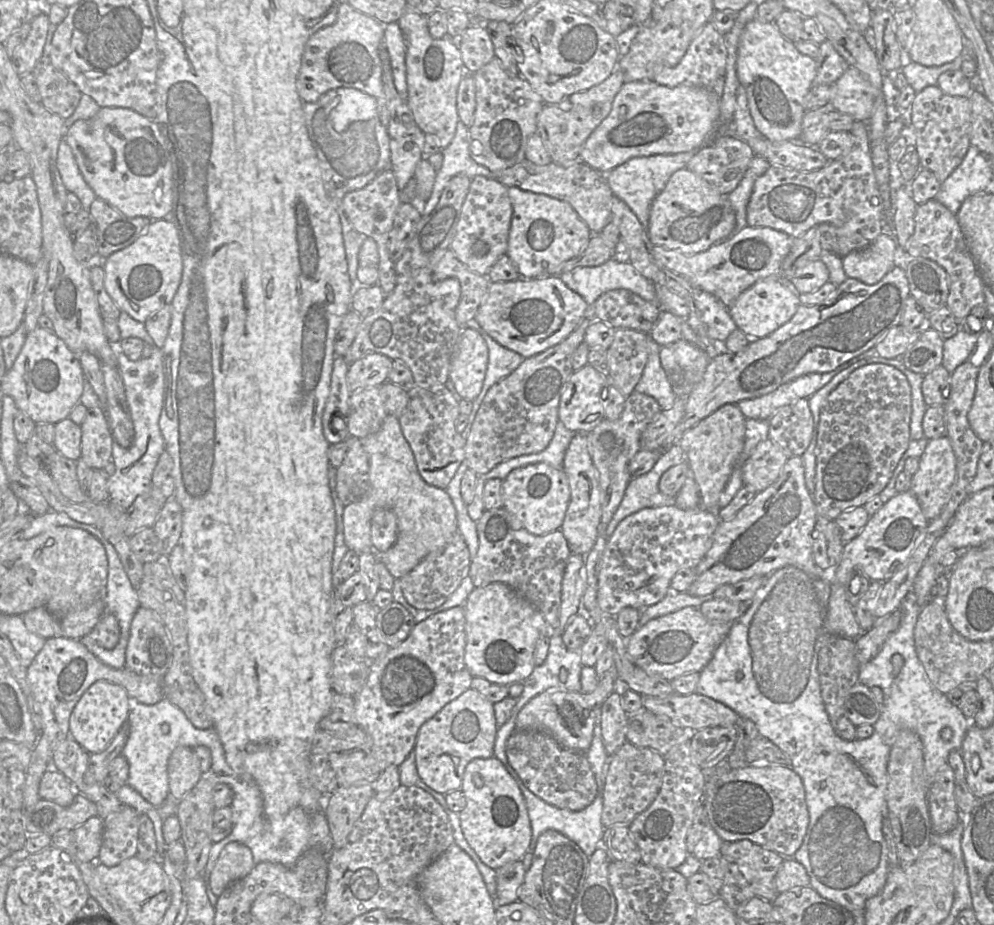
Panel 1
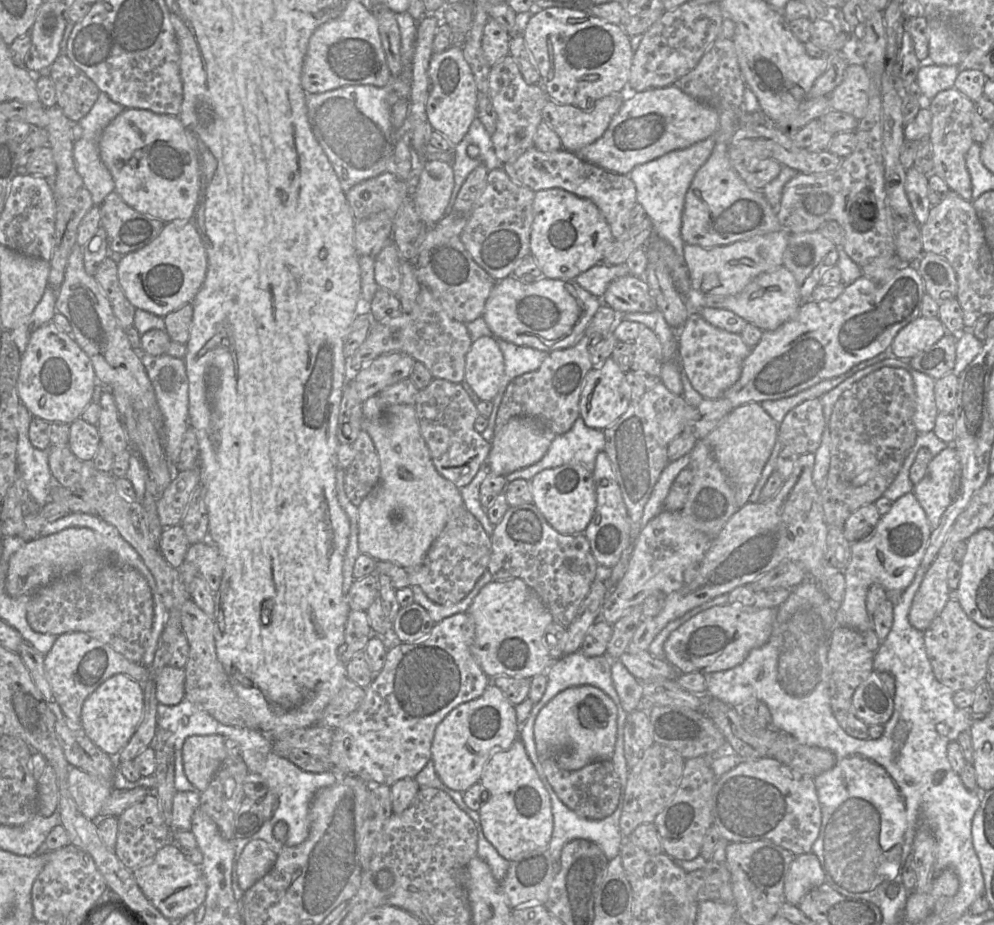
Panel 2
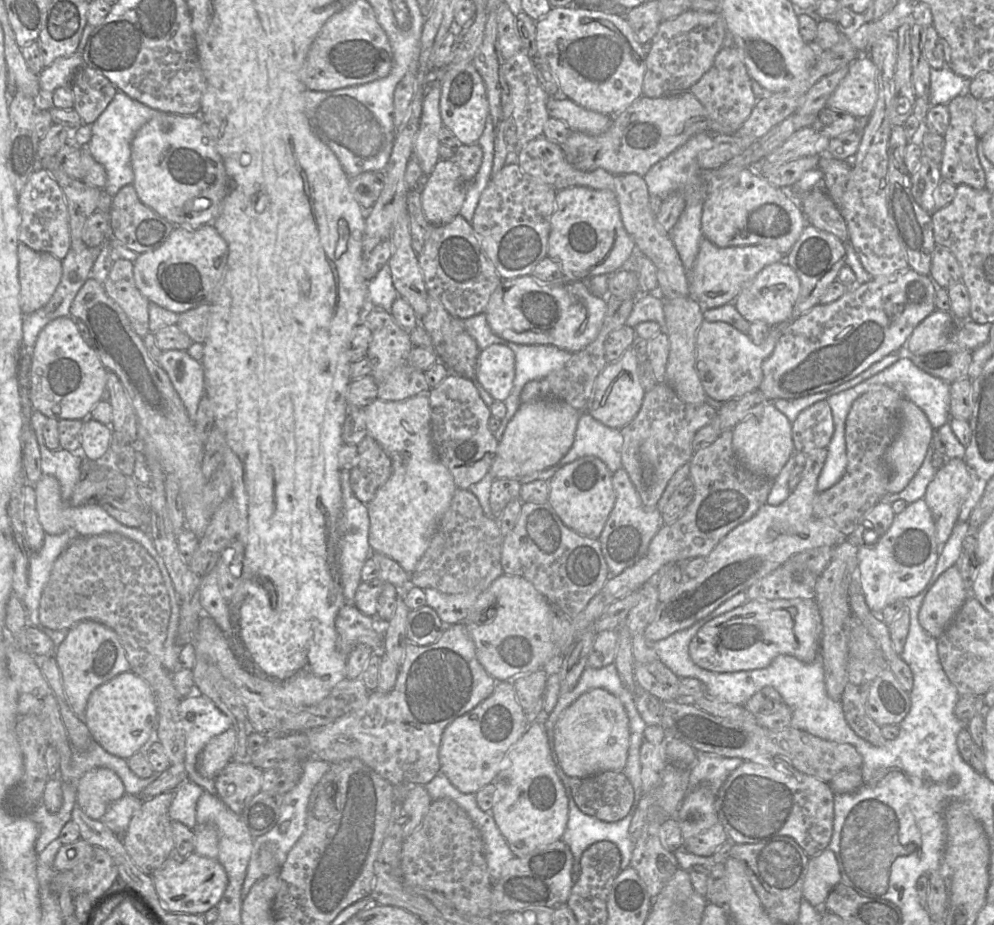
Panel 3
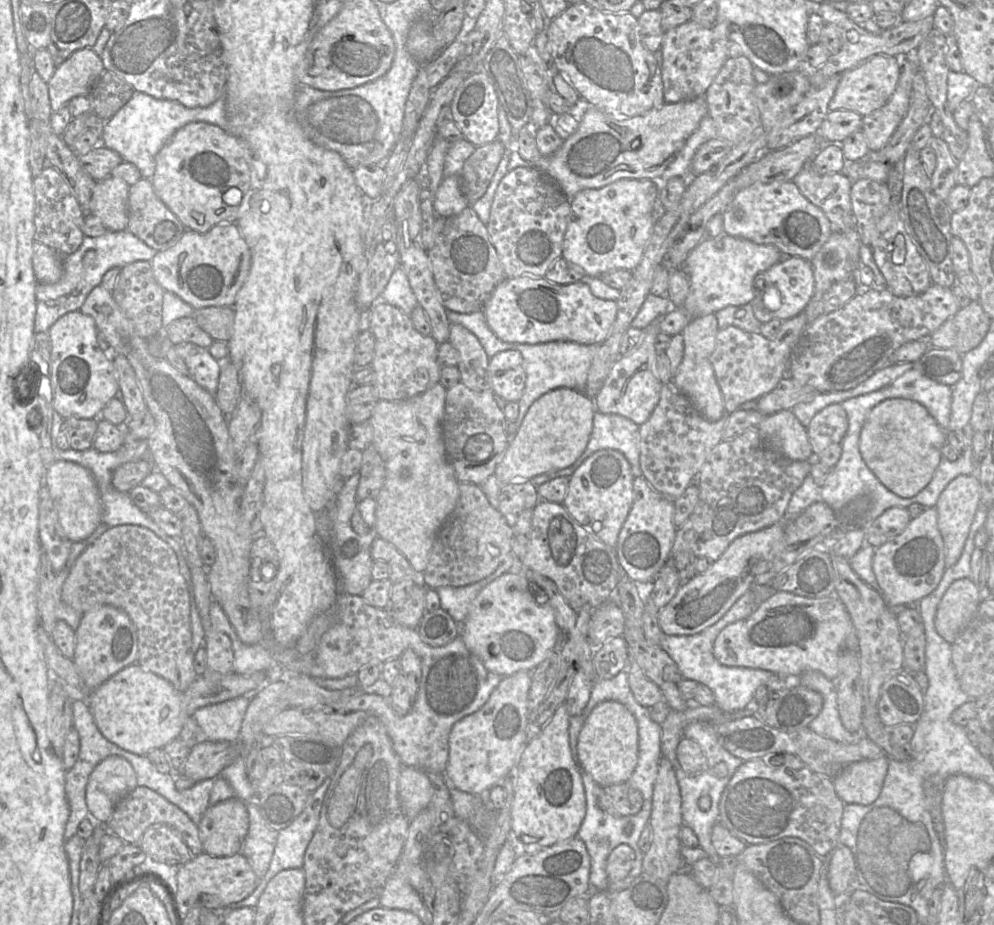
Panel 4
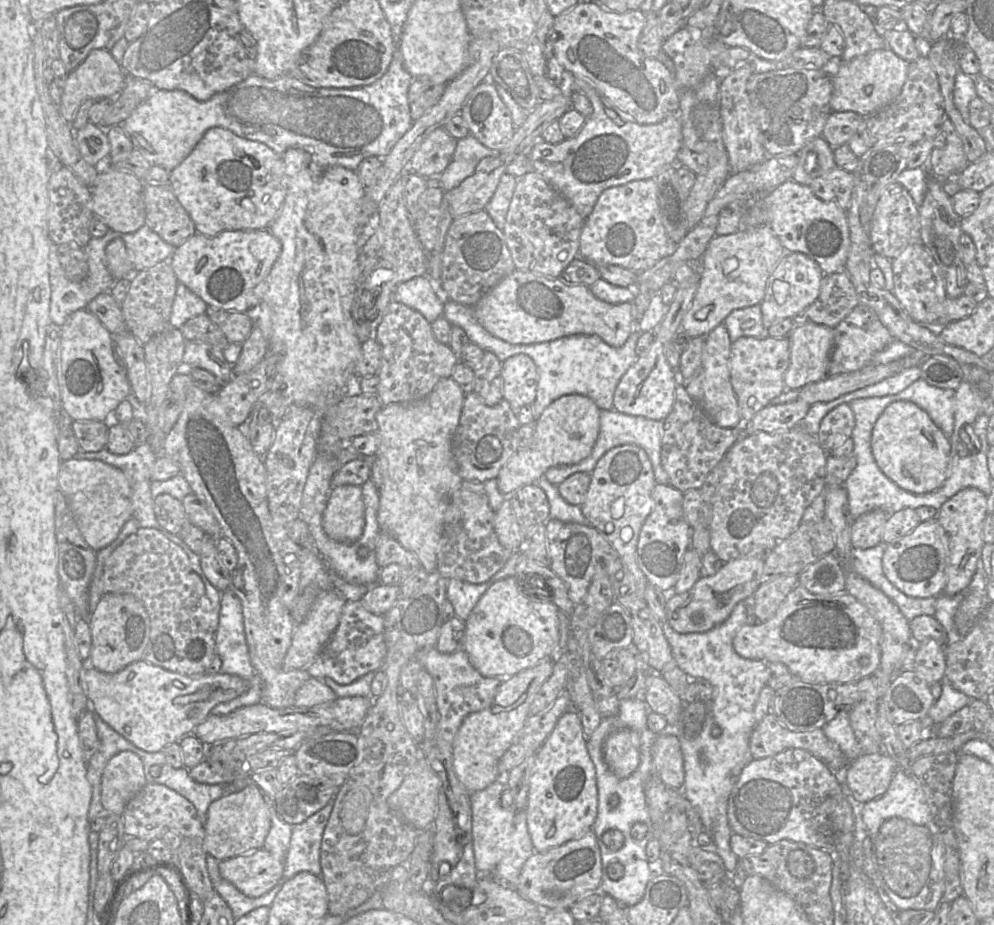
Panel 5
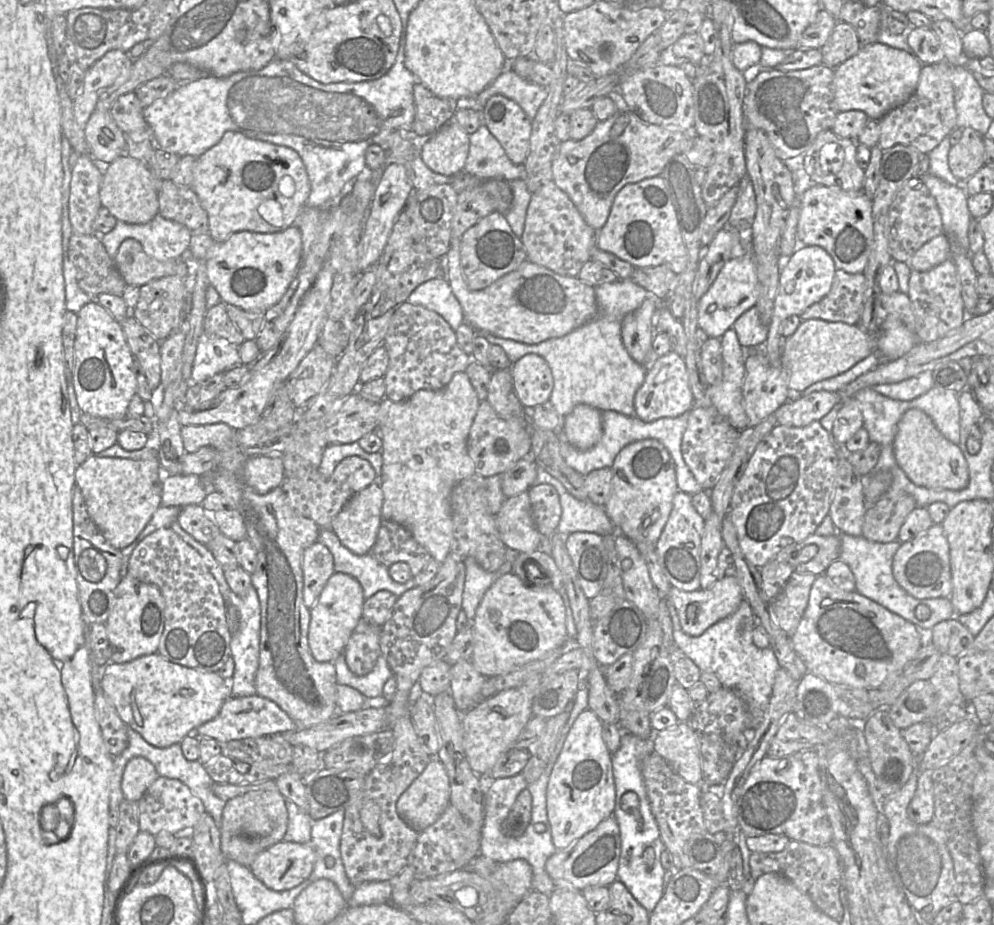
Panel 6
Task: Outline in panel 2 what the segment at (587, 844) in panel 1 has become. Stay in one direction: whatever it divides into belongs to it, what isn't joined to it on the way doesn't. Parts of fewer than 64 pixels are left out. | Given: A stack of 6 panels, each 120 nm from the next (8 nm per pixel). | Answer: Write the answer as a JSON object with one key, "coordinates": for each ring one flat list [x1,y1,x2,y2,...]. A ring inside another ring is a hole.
{"coordinates":[[552,791,549,794,553,831,547,848,557,860,563,846,577,839,598,844,609,861,619,856,625,839,619,828,620,807,604,819,591,820,567,808]]}

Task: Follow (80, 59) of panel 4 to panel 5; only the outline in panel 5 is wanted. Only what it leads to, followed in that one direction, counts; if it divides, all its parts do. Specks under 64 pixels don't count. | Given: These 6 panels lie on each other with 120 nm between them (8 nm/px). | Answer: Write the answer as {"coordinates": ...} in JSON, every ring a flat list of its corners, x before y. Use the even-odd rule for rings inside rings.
{"coordinates":[[105,48,93,49,86,59,74,70,70,71,61,91,60,111,69,122,84,101,88,99,100,100,108,97,117,97,128,75,118,62]]}

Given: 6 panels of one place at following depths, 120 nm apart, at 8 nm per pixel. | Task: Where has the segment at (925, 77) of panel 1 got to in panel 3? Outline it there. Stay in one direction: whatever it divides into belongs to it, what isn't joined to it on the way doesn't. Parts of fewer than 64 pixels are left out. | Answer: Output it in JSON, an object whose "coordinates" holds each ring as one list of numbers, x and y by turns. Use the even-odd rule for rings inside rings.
{"coordinates":[[947,66,942,69,932,68,928,97,930,104,947,104,954,97,967,92,968,82,969,79,956,74]]}

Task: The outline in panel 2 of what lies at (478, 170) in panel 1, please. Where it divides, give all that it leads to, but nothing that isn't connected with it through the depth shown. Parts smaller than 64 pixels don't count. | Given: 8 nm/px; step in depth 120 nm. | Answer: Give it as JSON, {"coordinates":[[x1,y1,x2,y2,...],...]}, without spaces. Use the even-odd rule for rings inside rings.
{"coordinates":[[477,118,474,119,474,121,471,123,468,132,461,140,461,142,459,142,455,147,452,148,454,151,454,161,451,166,453,169,453,176,454,176,454,188,451,194,449,207,452,207,455,198,467,176,479,165,484,165,488,170,494,170,496,168,503,166,503,164,501,164,501,162,498,160,498,158,494,153,491,142,491,135,487,132,486,128],[464,140,469,140,469,142,465,147,467,153,462,153,462,158,460,159,457,158,457,148,459,144]]}

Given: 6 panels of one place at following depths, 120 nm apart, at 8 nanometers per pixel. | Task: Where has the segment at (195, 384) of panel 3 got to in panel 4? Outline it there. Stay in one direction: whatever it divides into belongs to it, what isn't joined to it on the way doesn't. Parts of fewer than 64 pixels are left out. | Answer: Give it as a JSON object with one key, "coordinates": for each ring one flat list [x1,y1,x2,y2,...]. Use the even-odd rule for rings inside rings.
{"coordinates":[[182,343,175,348,177,355,186,363,189,376,202,388,215,395,222,365,210,354,208,348,193,343]]}

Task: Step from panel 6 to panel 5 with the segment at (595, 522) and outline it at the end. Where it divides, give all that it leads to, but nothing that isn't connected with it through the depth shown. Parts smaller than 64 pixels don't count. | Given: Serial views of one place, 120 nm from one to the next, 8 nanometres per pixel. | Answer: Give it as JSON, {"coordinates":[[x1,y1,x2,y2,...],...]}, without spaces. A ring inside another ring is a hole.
{"coordinates":[[541,477,535,483,546,494,550,506,550,518,565,523,576,523,589,525,580,506,572,505,565,501,560,495,556,485,551,484,544,477]]}

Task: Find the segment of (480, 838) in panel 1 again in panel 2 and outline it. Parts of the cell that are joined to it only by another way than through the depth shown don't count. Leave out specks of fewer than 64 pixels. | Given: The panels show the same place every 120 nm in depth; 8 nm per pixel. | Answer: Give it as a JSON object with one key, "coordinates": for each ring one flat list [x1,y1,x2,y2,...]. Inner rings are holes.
{"coordinates":[[516,739,509,749,500,751,489,758,483,768,479,784,488,792,487,800,478,810,481,831,503,858,513,862,534,850,547,849,553,831,550,794,521,739]]}

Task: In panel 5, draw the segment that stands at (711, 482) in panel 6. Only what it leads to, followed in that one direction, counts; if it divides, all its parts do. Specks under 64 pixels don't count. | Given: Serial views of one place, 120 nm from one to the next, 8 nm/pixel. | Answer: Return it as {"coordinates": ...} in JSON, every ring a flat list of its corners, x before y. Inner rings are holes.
{"coordinates":[[678,379,672,411,663,420,661,441,661,466,668,475,670,486,683,493,691,489,701,489,708,474,738,438,738,429,720,428,714,424]]}

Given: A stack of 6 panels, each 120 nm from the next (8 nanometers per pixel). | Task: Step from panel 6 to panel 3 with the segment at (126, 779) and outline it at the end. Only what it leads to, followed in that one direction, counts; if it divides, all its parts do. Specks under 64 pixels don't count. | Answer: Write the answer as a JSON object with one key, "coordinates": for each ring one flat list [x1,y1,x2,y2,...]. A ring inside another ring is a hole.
{"coordinates":[[95,768,76,782,77,804,94,820,100,820,111,804,126,794,121,778,112,770]]}

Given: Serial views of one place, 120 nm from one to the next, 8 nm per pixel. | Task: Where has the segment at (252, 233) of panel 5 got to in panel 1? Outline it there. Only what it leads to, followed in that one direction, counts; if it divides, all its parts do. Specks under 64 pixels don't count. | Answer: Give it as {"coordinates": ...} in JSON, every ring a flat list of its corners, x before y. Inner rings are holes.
{"coordinates":[[171,219,152,220,135,242,109,255,102,266,105,290,115,304,133,319,145,322,152,313,170,305,181,281,182,251,176,224]]}

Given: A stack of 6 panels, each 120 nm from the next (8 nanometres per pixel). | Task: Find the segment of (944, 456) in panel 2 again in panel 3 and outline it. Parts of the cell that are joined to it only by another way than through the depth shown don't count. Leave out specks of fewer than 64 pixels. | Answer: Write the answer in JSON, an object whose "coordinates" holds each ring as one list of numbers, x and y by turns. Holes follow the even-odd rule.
{"coordinates":[[951,458,938,468,926,488,923,500,932,514,939,554,958,522,970,486,971,478,964,461]]}

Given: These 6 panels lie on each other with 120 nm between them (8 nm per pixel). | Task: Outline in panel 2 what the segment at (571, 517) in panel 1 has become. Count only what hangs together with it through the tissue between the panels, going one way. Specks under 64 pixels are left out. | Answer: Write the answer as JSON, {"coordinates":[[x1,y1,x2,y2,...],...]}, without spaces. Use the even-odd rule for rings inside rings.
{"coordinates":[[604,452,597,455,592,475,596,486,597,505,593,517,582,535,589,541,591,552,597,563,612,570,619,562,623,552,635,539,632,535,632,522,611,463]]}

